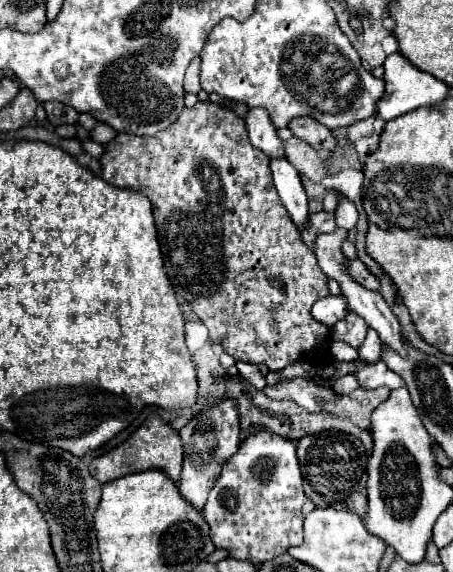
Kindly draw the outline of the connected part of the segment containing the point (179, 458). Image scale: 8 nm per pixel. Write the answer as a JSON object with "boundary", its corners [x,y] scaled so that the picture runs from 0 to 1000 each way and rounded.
{"boundary":[[[333,726],[316,736],[316,743],[280,771],[249,781],[245,788],[210,799],[196,809],[196,823],[223,844],[241,844],[241,841],[254,841],[263,834],[285,830],[285,827],[307,827],[307,823],[325,823],[325,820],[355,820],[391,844],[395,830],[400,830],[400,809],[404,809],[404,778],[400,778],[395,757],[369,736],[360,736],[351,726]]]}

